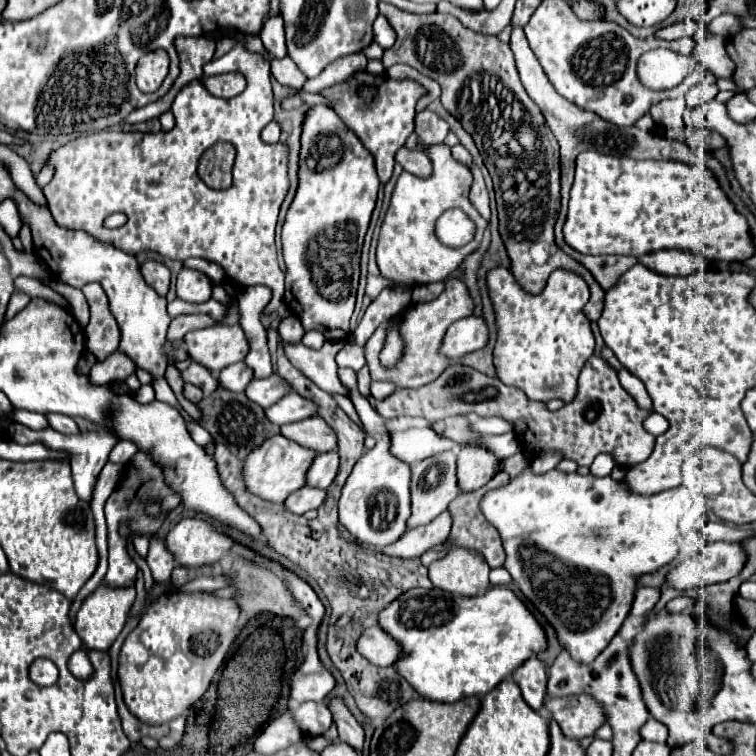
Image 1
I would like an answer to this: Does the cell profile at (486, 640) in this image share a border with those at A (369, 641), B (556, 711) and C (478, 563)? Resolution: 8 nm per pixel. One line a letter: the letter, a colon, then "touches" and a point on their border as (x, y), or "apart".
A: touches (392, 640)
B: apart
C: touches (442, 590)

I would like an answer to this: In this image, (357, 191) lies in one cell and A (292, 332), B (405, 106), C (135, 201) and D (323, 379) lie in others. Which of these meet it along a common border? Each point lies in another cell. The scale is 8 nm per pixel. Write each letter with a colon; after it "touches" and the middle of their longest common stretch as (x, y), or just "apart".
A: touches (299, 321)
B: touches (360, 142)
C: touches (283, 289)
D: touches (335, 340)

